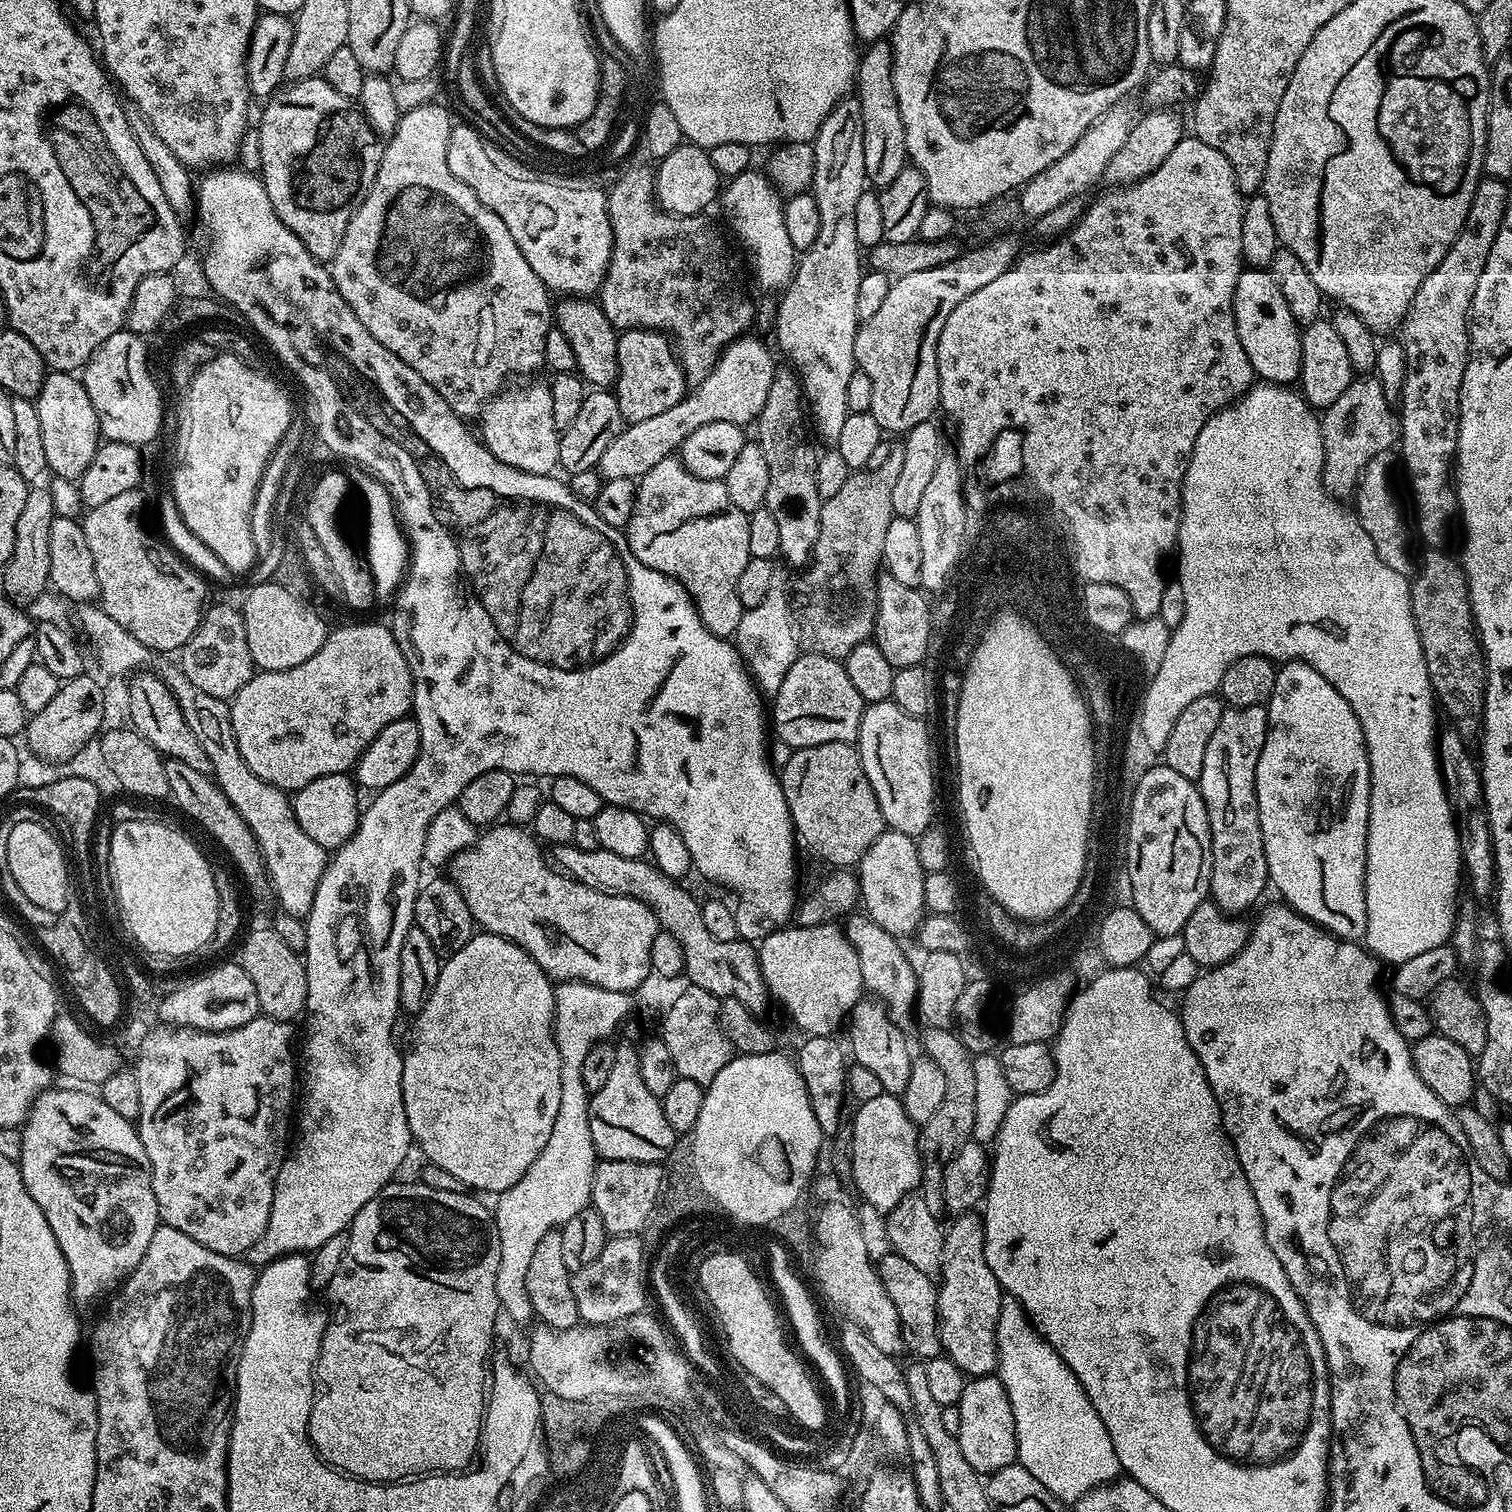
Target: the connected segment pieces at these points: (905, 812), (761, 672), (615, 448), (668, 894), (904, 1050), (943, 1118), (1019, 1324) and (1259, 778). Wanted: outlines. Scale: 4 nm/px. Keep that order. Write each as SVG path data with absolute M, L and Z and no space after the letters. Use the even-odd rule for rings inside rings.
M892 699L883 700L877 704L868 704L867 707L865 707L864 717L860 723L860 734L858 737L860 761L864 767L866 778L870 778L870 786L878 798L878 806L882 810L882 818L884 819L885 825L887 825L887 827L893 832L901 832L902 834L906 834L907 836L911 836L913 838L921 836L925 830L933 827L935 820L932 819L936 816L936 776L932 773L932 740L928 737L928 728L924 724L927 723L925 723L921 717L906 714L906 710L899 708L898 705L892 701Z
M773 567L770 590L762 601L762 606L745 608L742 618L736 627L734 643L740 657L744 659L744 667L749 676L765 697L775 696L778 686L782 686L782 678L786 678L786 670L794 666L796 657L801 655L802 648L794 635L794 608L788 605L788 576L780 569Z
M753 334L739 336L733 344L728 345L717 358L716 364L706 374L701 384L695 385L684 399L679 400L670 410L658 414L654 418L646 418L646 422L628 424L610 442L610 446L602 454L598 471L604 480L610 478L630 478L639 481L662 458L673 455L679 449L680 443L698 426L706 426L706 422L734 422L748 426L760 415L766 403L771 380L775 376L778 364L772 361L772 352Z
M572 843L555 845L554 852L556 852L557 860L555 863L560 871L564 875L572 876L578 882L590 886L590 890L598 890L602 894L629 896L648 904L661 929L674 934L674 939L682 945L684 976L691 987L710 990L710 994L714 994L721 1001L726 998L738 998L738 1002L742 1002L749 1010L757 1014L763 1013L763 1008L770 1004L768 987L760 973L760 958L757 949L747 940L738 939L734 942L722 942L719 938L713 938L702 922L701 901L695 900L686 889L680 888L684 886L681 886L677 881L658 871L655 864L644 858L622 858L602 847L594 850L578 850Z
M862 998L859 1000L852 1011L851 1024L852 1029L848 1032L849 1038L852 1039L852 1048L850 1044L851 1059L857 1064L868 1067L882 1081L882 1086L887 1095L903 1097L906 1086L910 1086L910 1072L914 1059L914 1052L908 1049L908 1040L904 1037L905 1029L893 1020L888 1009L875 998Z
M932 1026L927 1031L928 1033L924 1036L922 1052L923 1055L928 1056L934 1062L938 1062L938 1066L946 1074L946 1098L942 1098L942 1106L938 1106L934 1118L930 1118L930 1122L926 1122L922 1126L923 1135L919 1137L922 1195L926 1206L930 1209L930 1214L940 1218L946 1212L944 1195L942 1194L944 1168L954 1158L957 1150L967 1140L973 1139L977 1087L975 1085L973 1053L966 1050L966 1046L960 1041L959 1035L948 1026ZM924 1132L928 1136L924 1136Z
M1001 1299L996 1331L998 1375L1010 1398L1016 1427L1018 1463L1050 1494L1075 1502L1090 1490L1110 1484L1122 1469L1114 1442L1098 1418L1088 1391L1078 1382L1063 1358L1040 1335L1017 1300Z
M1289 660L1277 671L1274 682L1274 694L1269 698L1268 733L1266 742L1262 746L1262 754L1258 758L1256 771L1256 797L1258 810L1262 822L1262 838L1266 846L1266 862L1268 863L1268 878L1271 887L1281 892L1283 903L1287 904L1300 916L1305 916L1311 924L1329 932L1338 940L1363 941L1366 934L1366 838L1368 837L1368 819L1370 818L1370 790L1372 778L1370 776L1370 762L1368 761L1368 747L1364 745L1364 731L1346 698L1318 674L1308 664L1301 660Z

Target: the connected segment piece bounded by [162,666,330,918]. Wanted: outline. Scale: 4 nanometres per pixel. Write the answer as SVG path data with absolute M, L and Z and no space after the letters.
M172 666L168 673L163 673L162 679L177 700L182 718L186 718L186 726L190 726L190 731L194 738L198 738L202 750L206 750L215 784L250 826L260 853L264 855L270 892L271 895L276 895L276 900L280 903L279 911L285 916L307 917L314 902L314 890L318 890L318 882L329 862L329 853L318 846L318 842L314 842L314 838L310 838L302 826L298 826L289 793L258 778L258 774L246 766L234 738L229 701L219 700L214 698L214 694L198 690L198 686L194 686L194 682L190 682L190 678L186 678L186 674L176 666Z

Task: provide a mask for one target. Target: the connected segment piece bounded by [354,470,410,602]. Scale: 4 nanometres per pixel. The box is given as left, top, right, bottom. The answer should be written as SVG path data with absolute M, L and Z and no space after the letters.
M360 470L360 473L354 476L354 480L358 485L359 495L360 492L364 495L364 508L368 511L366 559L368 567L372 569L376 599L380 602L388 599L391 601L397 595L398 589L405 579L406 569L410 564L410 548L406 543L406 536L402 531L391 492L380 483L379 479L373 478L364 470Z

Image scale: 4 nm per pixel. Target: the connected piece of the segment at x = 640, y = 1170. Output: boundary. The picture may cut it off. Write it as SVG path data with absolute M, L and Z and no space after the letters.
M600 1160L592 1179L592 1203L602 1218L606 1230L612 1236L629 1236L630 1229L636 1228L648 1215L653 1197L664 1185L665 1178L659 1168L650 1162L622 1162L621 1160Z

